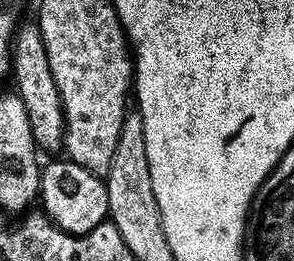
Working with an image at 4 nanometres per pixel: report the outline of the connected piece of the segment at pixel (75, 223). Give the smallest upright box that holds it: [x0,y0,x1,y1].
[40,159,110,236]

